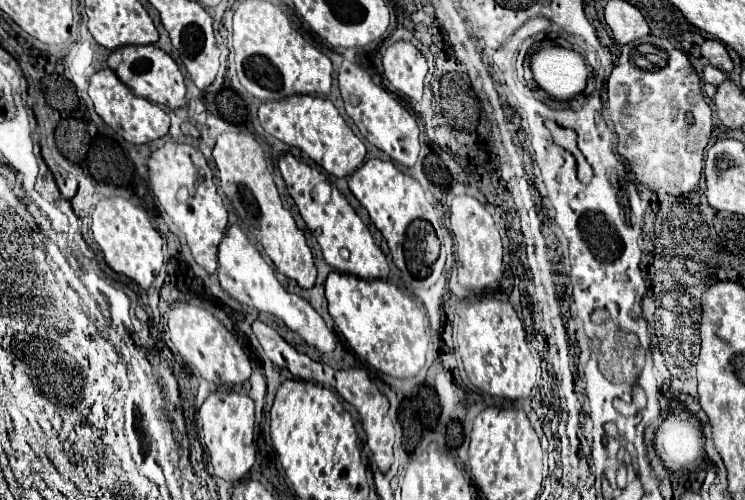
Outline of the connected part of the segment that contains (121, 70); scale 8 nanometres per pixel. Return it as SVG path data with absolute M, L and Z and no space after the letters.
M122 46L116 48L110 58L108 66L118 74L118 78L140 98L146 98L154 104L164 104L172 110L186 106L186 84L178 64L158 46Z

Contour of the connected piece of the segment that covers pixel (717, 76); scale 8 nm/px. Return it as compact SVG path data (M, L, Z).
M706 66L702 78L704 78L704 82L710 82L710 84L718 86L718 84L722 84L722 82L728 78L728 74L724 74L722 70L718 70L718 68L714 68L714 66Z

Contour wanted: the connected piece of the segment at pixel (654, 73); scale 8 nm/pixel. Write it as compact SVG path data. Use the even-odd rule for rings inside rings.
M652 34L644 40L634 40L632 44L622 46L618 64L614 66L608 82L608 112L618 134L618 152L630 164L638 182L642 182L652 192L664 194L686 194L694 190L702 176L704 166L704 148L712 134L712 110L706 104L706 98L700 88L700 78L694 72L690 60L674 44Z

